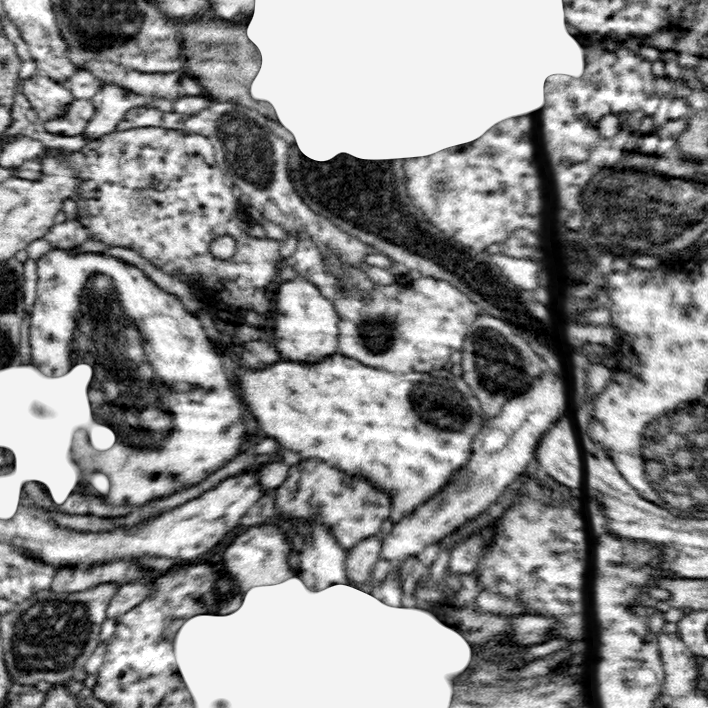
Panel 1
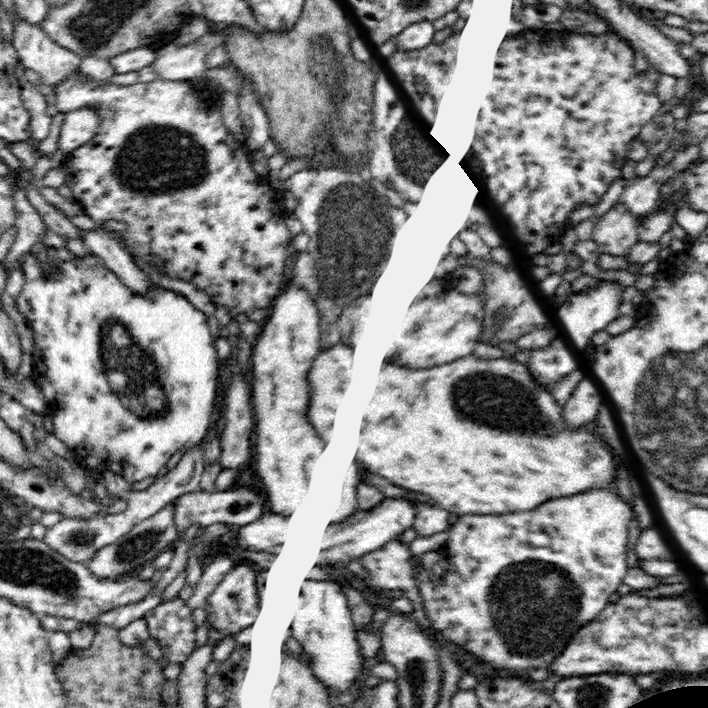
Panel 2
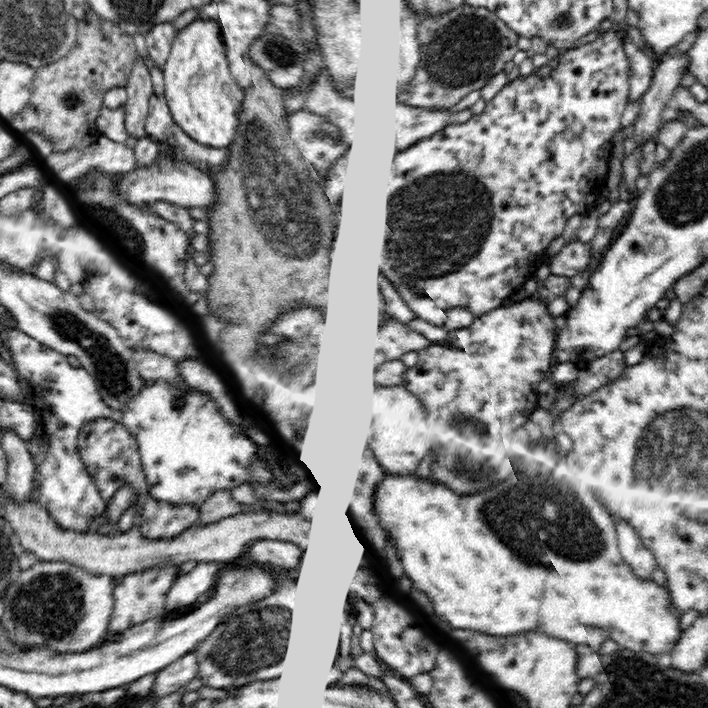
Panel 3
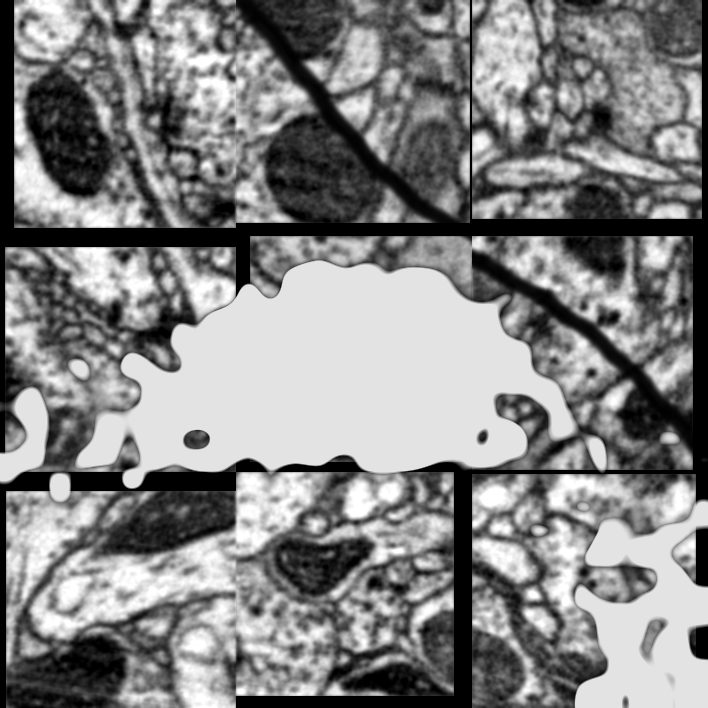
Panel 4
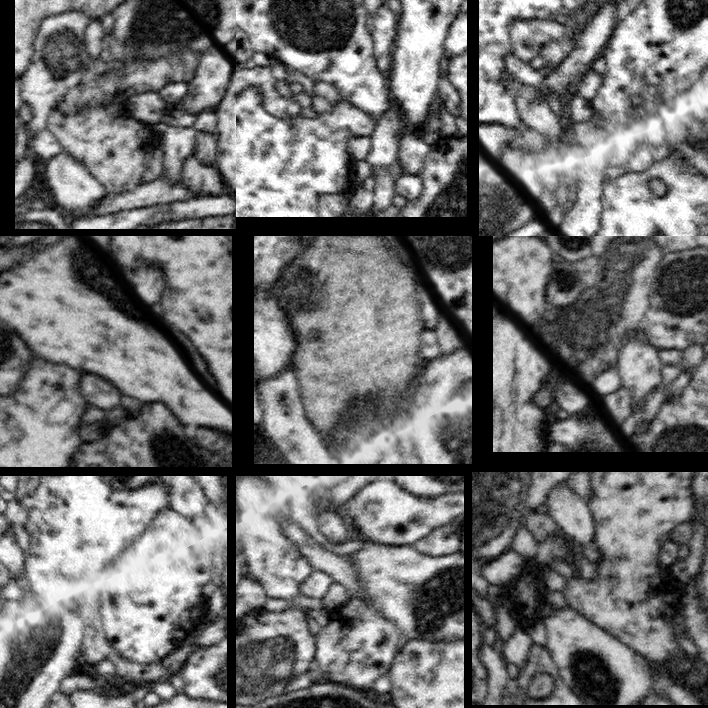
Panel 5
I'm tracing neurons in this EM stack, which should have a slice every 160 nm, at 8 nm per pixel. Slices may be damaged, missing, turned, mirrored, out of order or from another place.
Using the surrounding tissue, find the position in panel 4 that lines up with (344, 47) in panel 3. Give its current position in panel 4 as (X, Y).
(378, 1)

